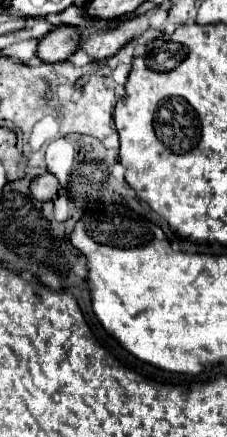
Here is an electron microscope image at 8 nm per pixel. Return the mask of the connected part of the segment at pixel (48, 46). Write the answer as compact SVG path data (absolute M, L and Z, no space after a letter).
M58 25L46 33L38 45L38 57L44 63L66 61L80 47L80 33L72 25Z

